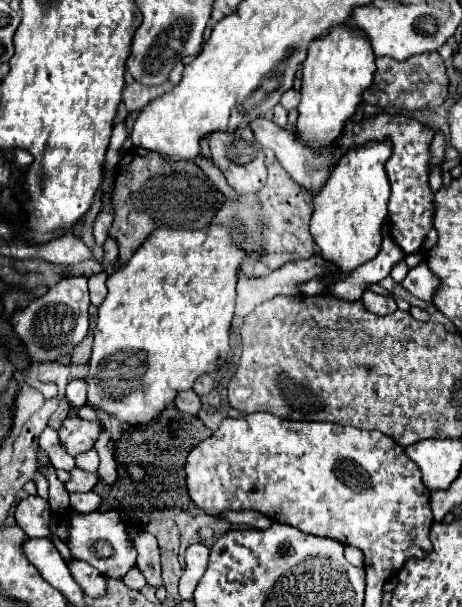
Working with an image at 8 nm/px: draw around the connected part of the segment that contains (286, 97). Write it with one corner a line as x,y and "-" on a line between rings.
295,88
287,90
287,92
283,94
283,98
281,98
281,104
283,104
283,108
285,108
285,110
297,108
297,106
299,106
299,102
301,102
301,94
299,94
299,90
295,90

